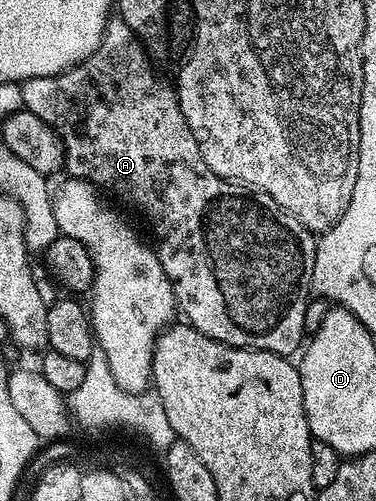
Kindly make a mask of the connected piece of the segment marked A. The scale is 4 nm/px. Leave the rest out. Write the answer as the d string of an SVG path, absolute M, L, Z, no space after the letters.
M108 19L107 28L103 31L103 39L99 41L97 50L93 54L89 54L89 58L85 58L74 68L68 68L66 72L56 73L55 76L42 76L22 81L23 108L37 114L37 118L41 118L41 122L45 122L55 129L63 142L66 171L71 171L68 173L74 179L90 180L100 190L106 190L108 193L110 193L109 191L116 192L117 195L132 200L151 219L151 224L155 227L155 236L159 239L159 244L157 243L159 261L171 283L178 311L182 315L183 312L187 315L184 316L186 323L201 334L234 348L256 348L278 356L294 357L294 352L296 351L296 355L300 351L305 340L303 327L309 323L307 308L309 297L312 295L311 275L315 261L316 237L296 216L290 216L281 205L273 202L273 198L269 194L252 190L233 180L222 180L220 176L213 174L213 170L209 170L209 166L205 166L205 158L201 158L201 150L193 138L193 130L189 130L189 122L185 122L185 114L181 114L176 89L172 85L170 88L165 81L158 80L155 77L155 68L151 64L154 64L152 57L147 55L146 48L133 34L133 30L129 30L129 26L125 26L123 20Z

